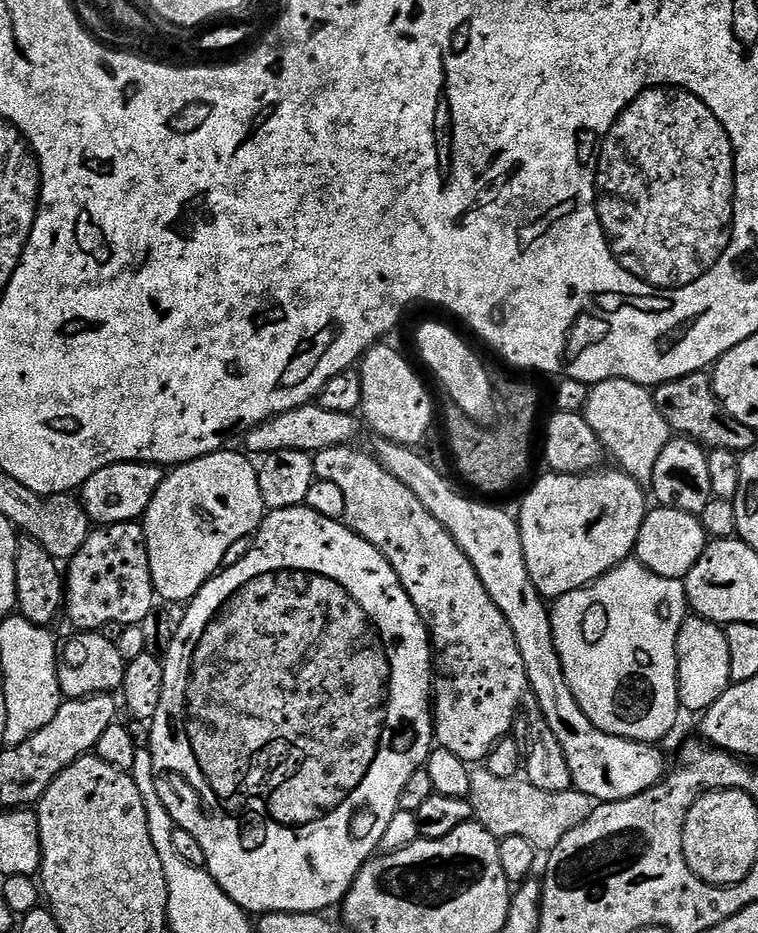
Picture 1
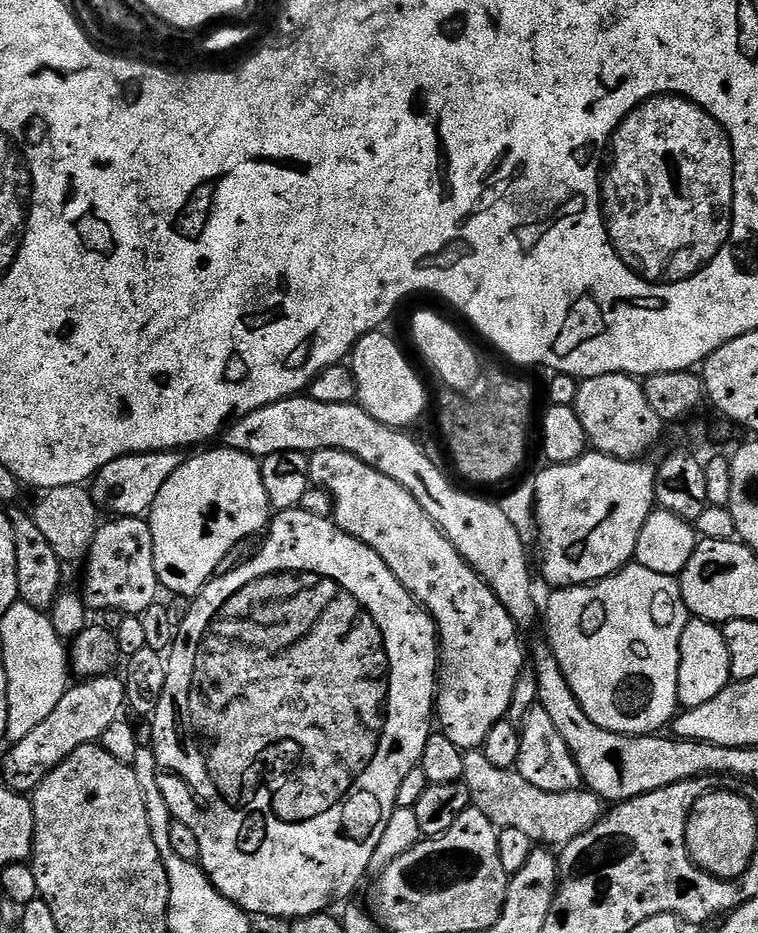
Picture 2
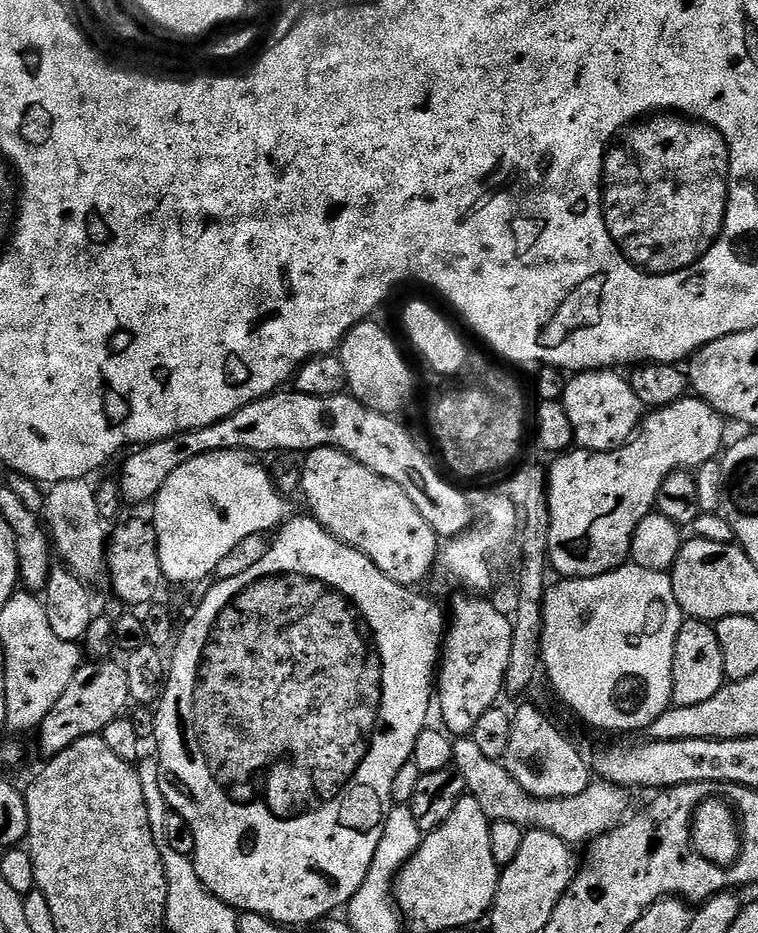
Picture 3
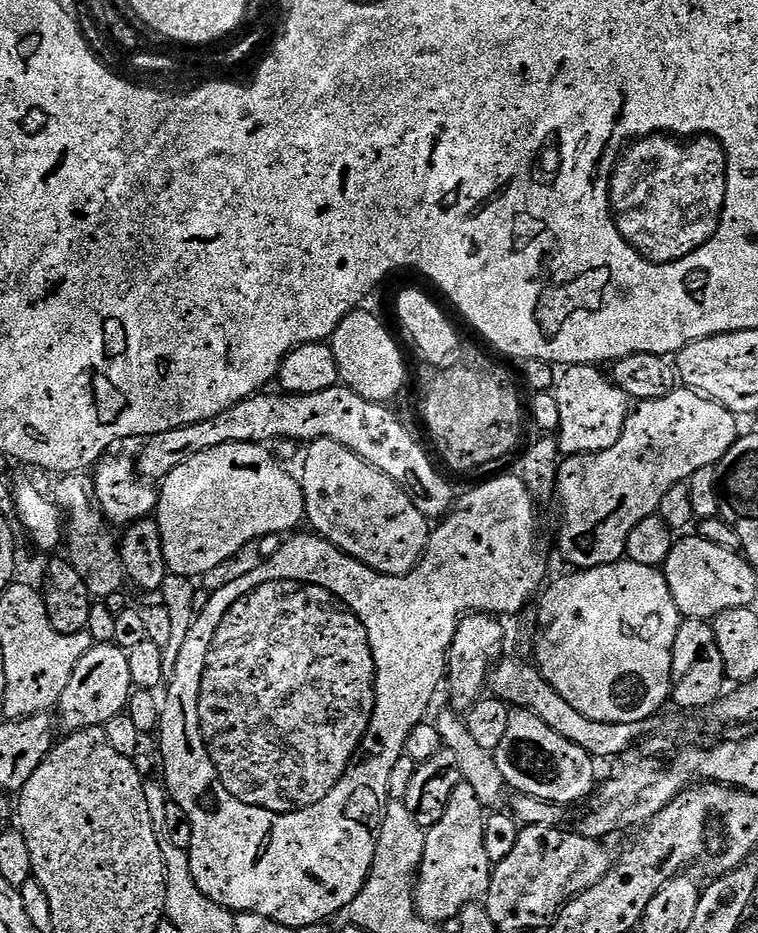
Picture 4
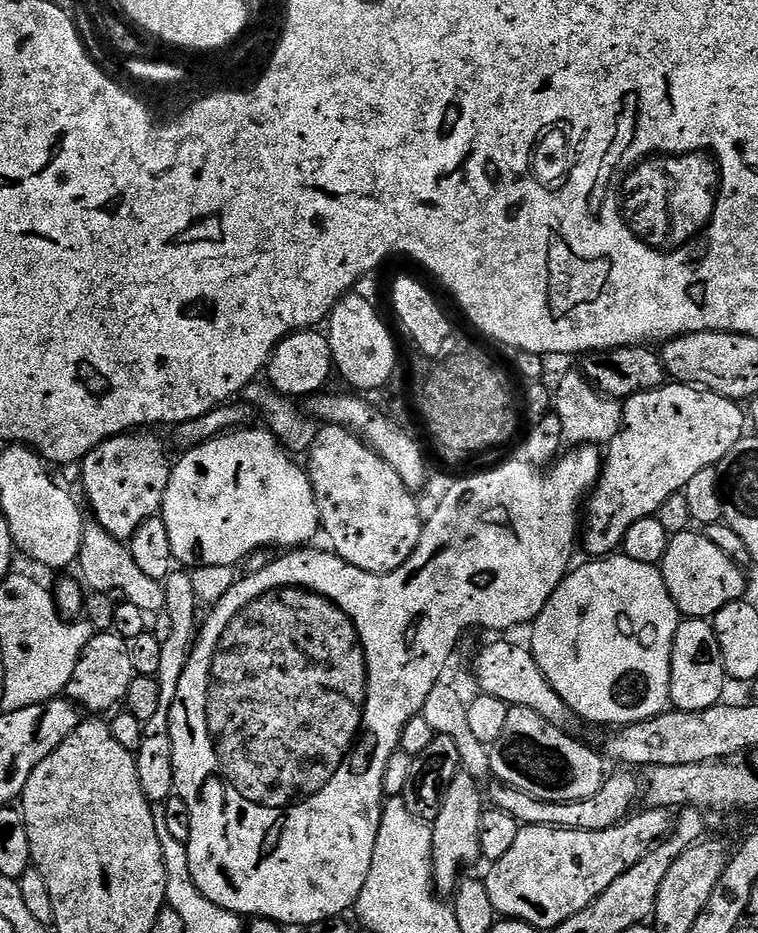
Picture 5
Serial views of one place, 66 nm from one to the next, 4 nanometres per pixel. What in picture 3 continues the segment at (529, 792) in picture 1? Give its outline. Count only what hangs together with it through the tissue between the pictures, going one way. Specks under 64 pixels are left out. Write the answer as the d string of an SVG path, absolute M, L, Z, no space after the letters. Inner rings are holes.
M460 738L453 743L452 759L456 771L462 774L466 782L467 795L476 799L489 820L514 822L525 830L541 828L573 846L597 840L612 828L620 827L633 811L632 800L628 797L631 796L629 789L607 782L593 782L582 794L565 800L535 799L526 790L522 790L518 782L514 782L501 761L486 758L486 754L478 750L478 742L470 738Z

